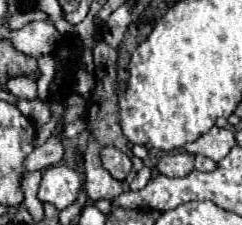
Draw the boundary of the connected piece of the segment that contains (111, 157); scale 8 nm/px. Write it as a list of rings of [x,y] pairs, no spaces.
[[[103,148],[101,160],[103,168],[107,168],[111,176],[115,176],[115,180],[123,180],[131,170],[131,158],[125,152],[119,152],[117,148]]]

